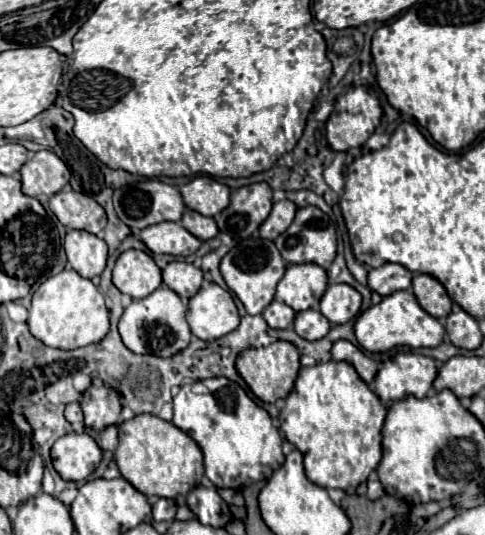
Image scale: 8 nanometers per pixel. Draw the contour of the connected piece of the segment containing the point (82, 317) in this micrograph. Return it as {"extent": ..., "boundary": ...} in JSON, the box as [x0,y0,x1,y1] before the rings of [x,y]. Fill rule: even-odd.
{"extent":[27,269,109,351],"boundary":[[[63,269],[59,275],[53,275],[45,283],[41,283],[33,293],[27,325],[31,335],[43,341],[47,347],[71,351],[99,343],[107,337],[109,309],[105,307],[103,295],[89,279],[83,279],[73,269]]]}

